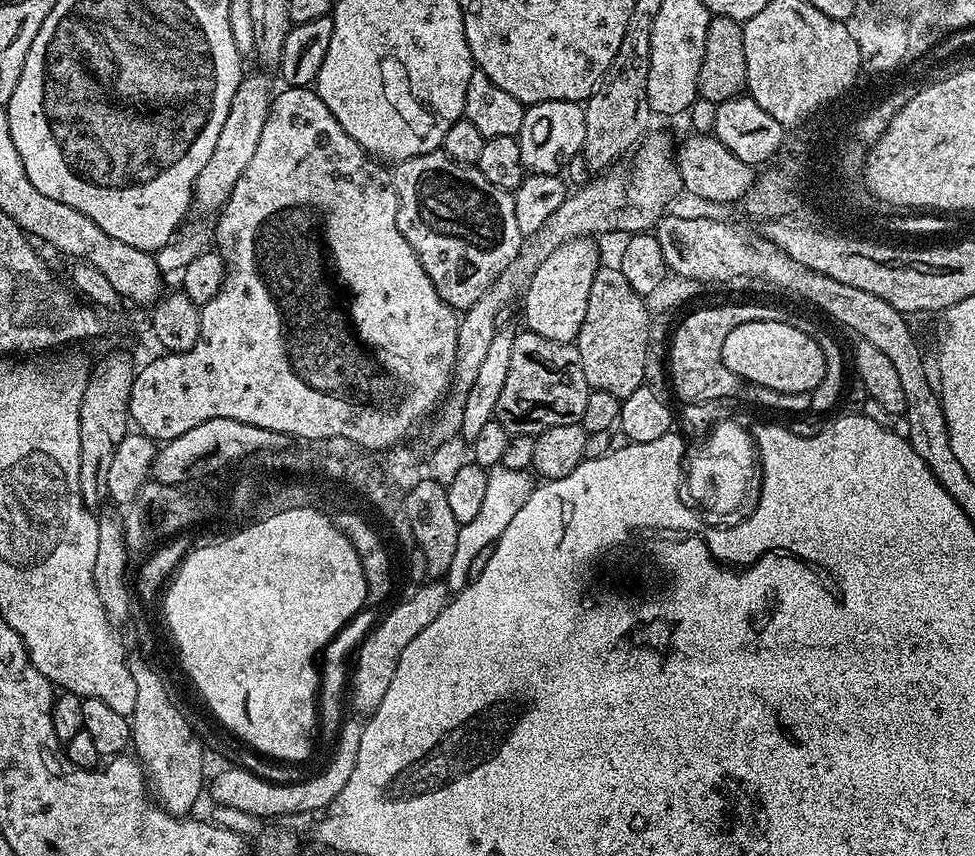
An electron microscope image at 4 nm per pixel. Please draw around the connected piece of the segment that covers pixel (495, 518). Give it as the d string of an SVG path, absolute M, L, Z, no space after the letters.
M503 466L487 469L486 495L482 501L482 507L478 510L478 515L470 522L460 526L458 530L458 547L454 549L454 562L450 562L450 570L446 577L449 593L461 592L468 585L470 565L474 563L474 558L485 546L495 544L502 530L510 526L514 514L522 510L526 498L530 498L534 487L534 476L528 470L510 470Z

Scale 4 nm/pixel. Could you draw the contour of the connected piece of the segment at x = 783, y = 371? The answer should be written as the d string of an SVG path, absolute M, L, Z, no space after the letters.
M745 319L722 342L722 362L749 385L770 387L782 392L811 393L826 372L827 360L823 358L825 345L819 344L808 332L795 328L792 322L758 321Z

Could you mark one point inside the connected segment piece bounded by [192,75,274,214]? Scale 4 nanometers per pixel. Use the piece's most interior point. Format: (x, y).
(238, 140)

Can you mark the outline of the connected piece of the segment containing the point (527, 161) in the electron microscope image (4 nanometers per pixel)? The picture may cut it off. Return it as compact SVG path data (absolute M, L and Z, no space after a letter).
M551 100L525 107L518 137L522 162L529 173L560 174L572 159L581 155L586 138L584 109L575 100Z

